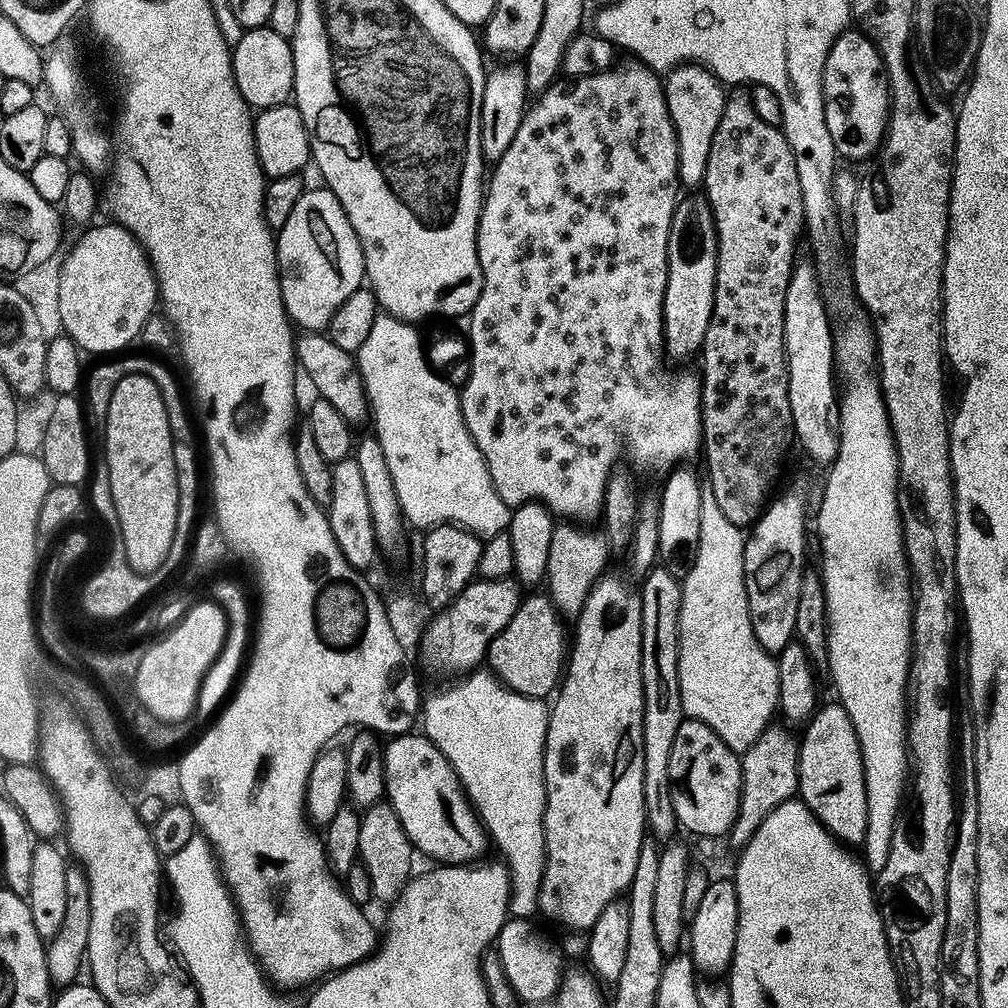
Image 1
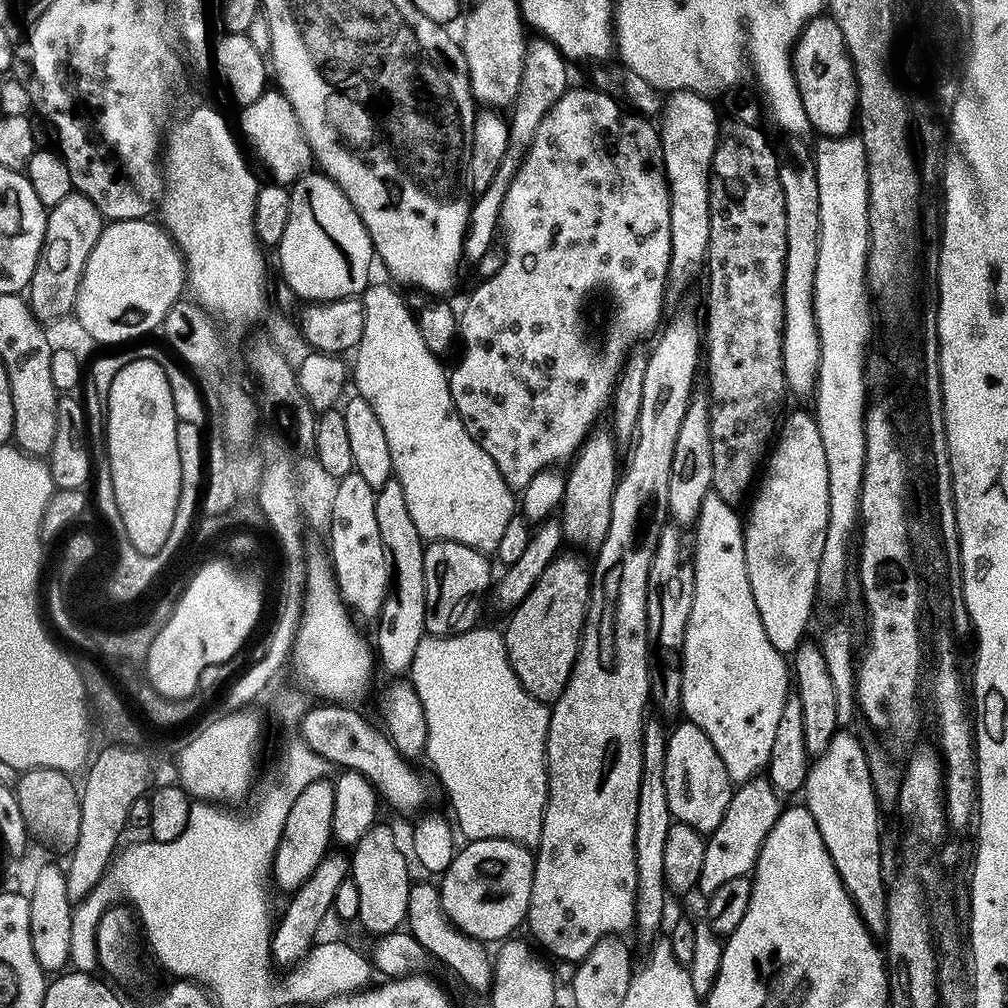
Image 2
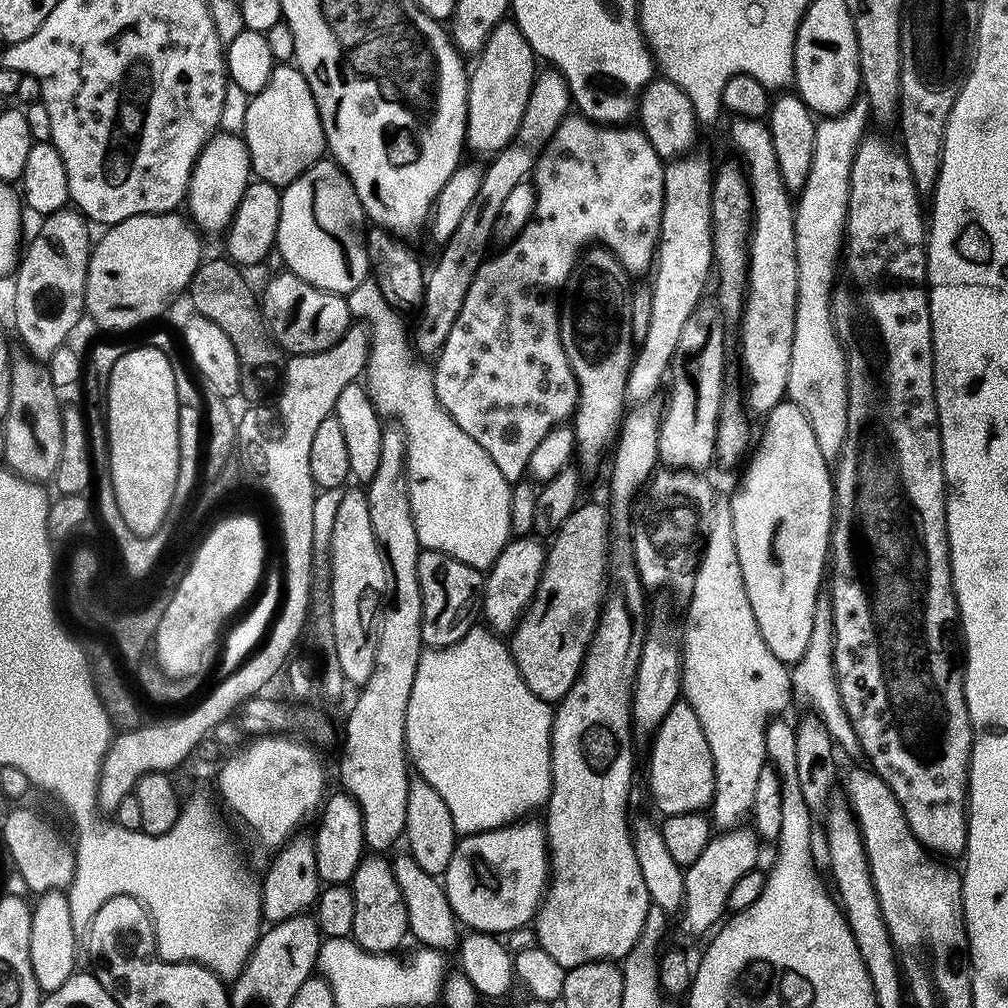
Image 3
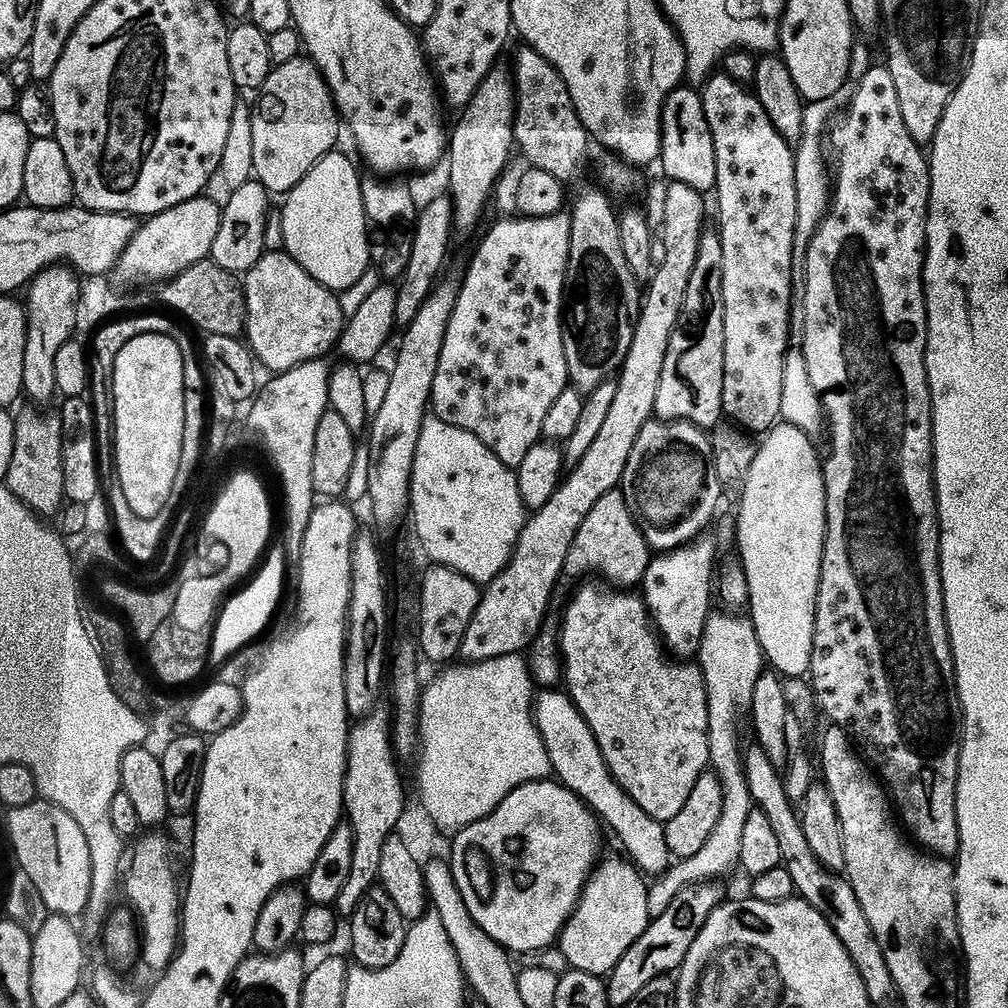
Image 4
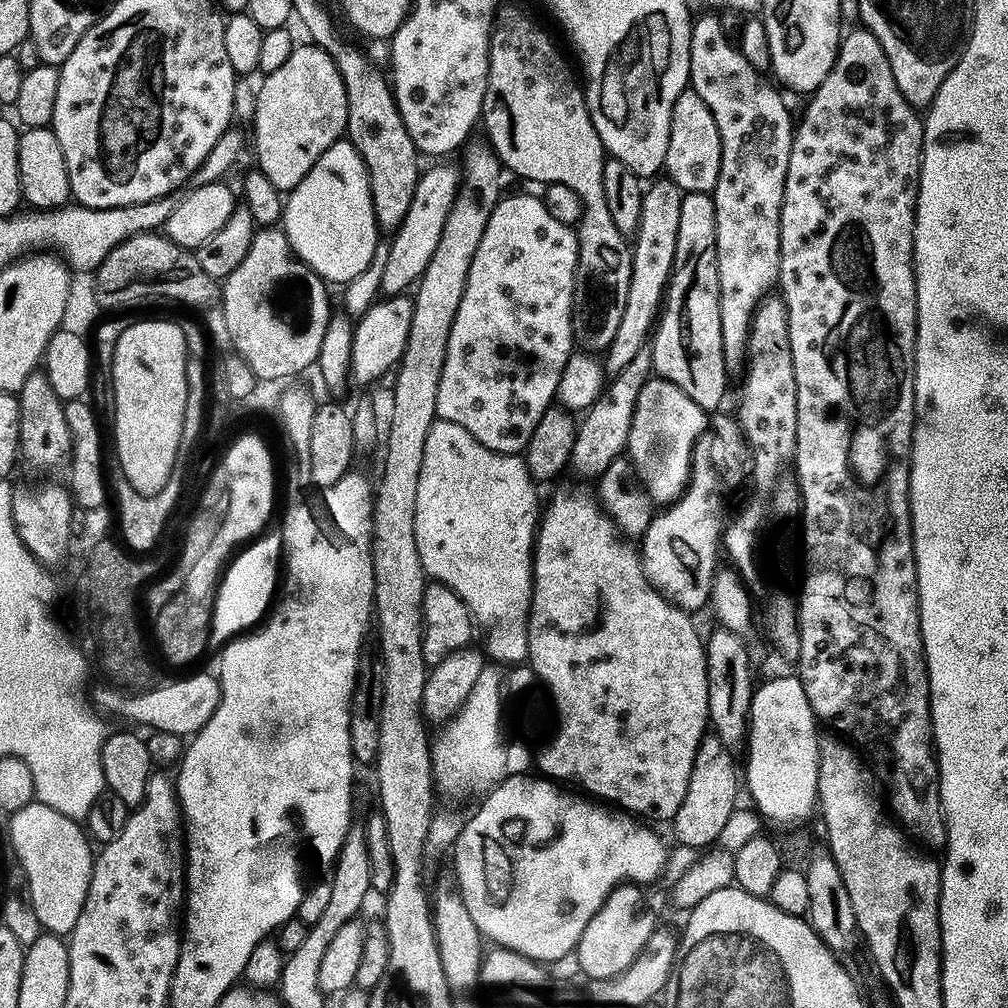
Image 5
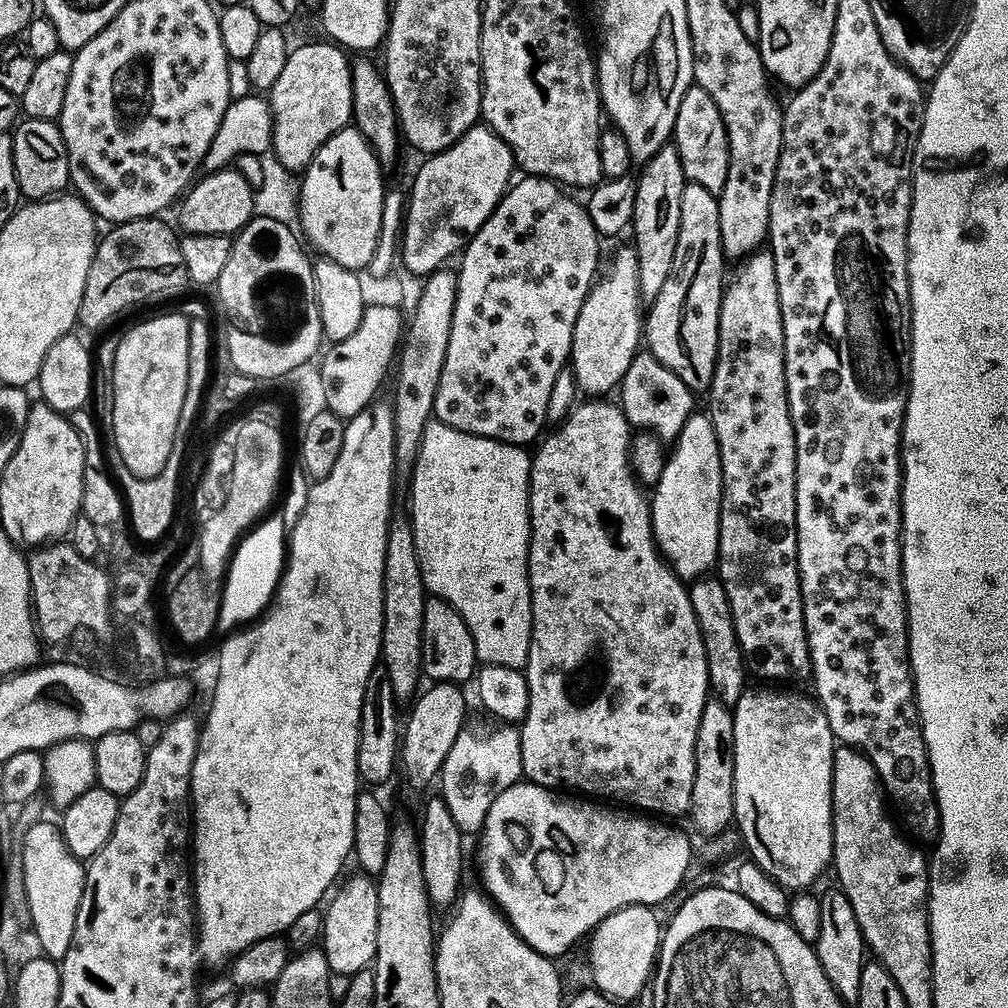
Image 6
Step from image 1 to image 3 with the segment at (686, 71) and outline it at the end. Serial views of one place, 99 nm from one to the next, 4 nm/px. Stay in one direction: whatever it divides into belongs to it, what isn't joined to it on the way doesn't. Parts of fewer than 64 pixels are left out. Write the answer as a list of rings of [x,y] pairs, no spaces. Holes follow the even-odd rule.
[[[699,150],[693,151],[691,154],[685,154],[669,163],[664,170],[664,201],[662,202],[662,222],[660,223],[660,242],[656,250],[656,259],[654,261],[654,273],[656,277],[651,277],[650,283],[653,290],[653,309],[650,315],[650,328],[647,331],[646,340],[639,344],[635,349],[632,357],[632,369],[628,372],[628,392],[627,399],[632,402],[648,402],[653,399],[652,395],[656,390],[661,388],[665,378],[669,375],[672,355],[676,353],[678,346],[678,338],[682,335],[682,326],[686,326],[686,318],[690,318],[690,314],[701,303],[704,292],[704,283],[709,283],[710,273],[713,271],[712,262],[712,177],[714,175],[714,163],[704,152]]]

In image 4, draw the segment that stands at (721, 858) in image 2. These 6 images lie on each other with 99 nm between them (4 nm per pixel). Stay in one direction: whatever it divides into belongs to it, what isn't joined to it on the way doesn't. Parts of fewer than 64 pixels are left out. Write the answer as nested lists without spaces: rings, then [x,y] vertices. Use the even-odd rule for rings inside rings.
[[[693,882],[679,888],[674,894],[674,902],[666,906],[666,910],[649,921],[648,926],[623,954],[623,958],[612,969],[610,976],[614,978],[607,987],[609,1001],[613,1004],[627,1005],[644,989],[646,983],[658,976],[677,971],[690,943],[694,942],[702,922],[722,903],[720,888],[716,882]]]

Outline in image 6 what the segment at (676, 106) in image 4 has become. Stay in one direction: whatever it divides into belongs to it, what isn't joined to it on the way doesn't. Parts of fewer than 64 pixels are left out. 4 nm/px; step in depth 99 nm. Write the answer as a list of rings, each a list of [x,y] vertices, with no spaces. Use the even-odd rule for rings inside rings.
[[[693,83],[686,90],[686,94],[682,94],[672,135],[674,146],[682,158],[685,181],[706,186],[706,190],[719,194],[722,186],[726,186],[726,172],[730,170],[728,135],[722,114],[714,104],[714,98],[710,98],[710,94],[702,90],[702,86]]]

